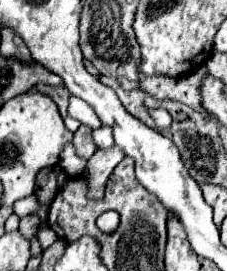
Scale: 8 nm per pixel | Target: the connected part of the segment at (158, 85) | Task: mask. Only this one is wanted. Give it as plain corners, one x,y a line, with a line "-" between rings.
206,64
202,68
194,70
194,74
186,74
184,78
166,78
166,76
142,76
140,80
131,81
126,78
116,78
122,88
133,90
140,88
150,92
154,98
174,98
190,108
200,110
200,114
208,114
206,108
202,106
202,80
208,76

